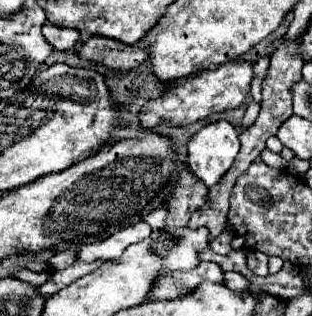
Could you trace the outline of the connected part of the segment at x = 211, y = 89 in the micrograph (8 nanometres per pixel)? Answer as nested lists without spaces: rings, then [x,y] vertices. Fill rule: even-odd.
[[[229,61],[223,63],[215,69],[203,71],[201,75],[187,79],[185,83],[177,83],[175,87],[171,87],[165,95],[151,99],[143,109],[141,109],[141,125],[147,129],[153,129],[159,119],[169,121],[171,125],[187,125],[187,123],[195,123],[199,119],[205,119],[209,115],[215,113],[223,113],[227,109],[237,109],[247,93],[251,91],[251,81],[255,79],[253,73],[253,61]]]

